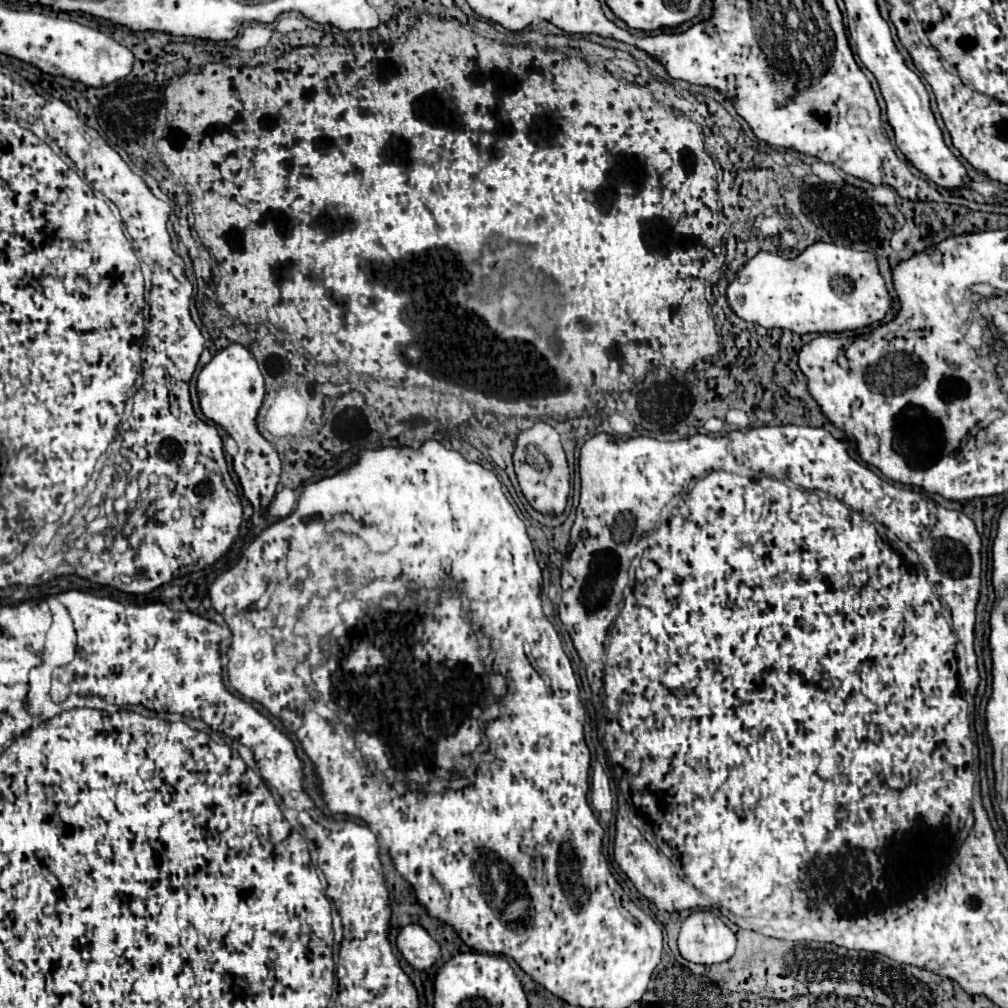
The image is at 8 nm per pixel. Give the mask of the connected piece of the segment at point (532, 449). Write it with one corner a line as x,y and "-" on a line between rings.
536,422
530,430
524,430
518,436
516,452
514,452
514,468
518,474
522,494
526,496
526,500
534,510
542,514
564,512
570,494
570,468
560,444
560,436
550,424

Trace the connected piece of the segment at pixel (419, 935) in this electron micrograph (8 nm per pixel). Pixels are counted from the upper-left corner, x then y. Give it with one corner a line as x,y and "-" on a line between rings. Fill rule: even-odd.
416,924
404,926
400,930
396,946
406,962
416,970
428,970
440,958
438,942
422,926

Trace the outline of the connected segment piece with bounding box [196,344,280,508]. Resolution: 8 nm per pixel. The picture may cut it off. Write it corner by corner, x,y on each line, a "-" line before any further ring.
232,344
220,350
202,368
196,388
204,416
220,424
238,444
238,454
234,456
234,472
240,478
244,496
254,508
268,506
280,480
280,458
274,446
256,428
256,416
264,400
264,376
258,368
256,358
248,348

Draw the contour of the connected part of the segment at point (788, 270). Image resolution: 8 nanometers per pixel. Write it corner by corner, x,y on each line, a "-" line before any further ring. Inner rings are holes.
826,242
808,246
798,258
792,260
770,252
758,252
728,284
728,302
736,316
748,322
760,324
764,328
792,330
796,334
830,334
858,330
884,320
886,312
892,308
892,296
886,290
886,282
878,270
876,256
872,252
858,252

